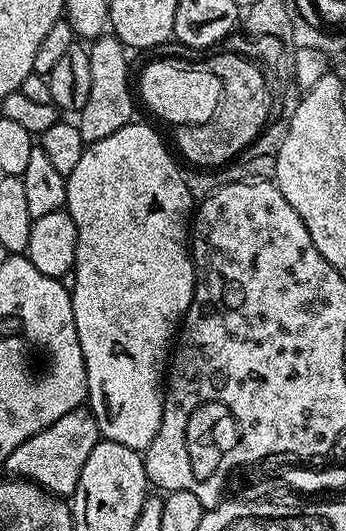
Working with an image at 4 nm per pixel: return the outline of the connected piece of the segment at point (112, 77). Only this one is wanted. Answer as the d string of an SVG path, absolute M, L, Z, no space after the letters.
M111 33L101 35L99 39L95 40L95 42L91 44L88 52L88 56L90 57L90 97L86 97L86 105L78 113L78 126L80 132L82 133L82 137L84 138L85 144L102 141L102 137L110 137L110 133L118 133L118 129L122 129L127 123L133 122L134 115L132 115L132 95L134 99L134 87L133 84L132 87L130 84L128 84L128 59L126 56L124 56L124 54L126 54L124 44Z

